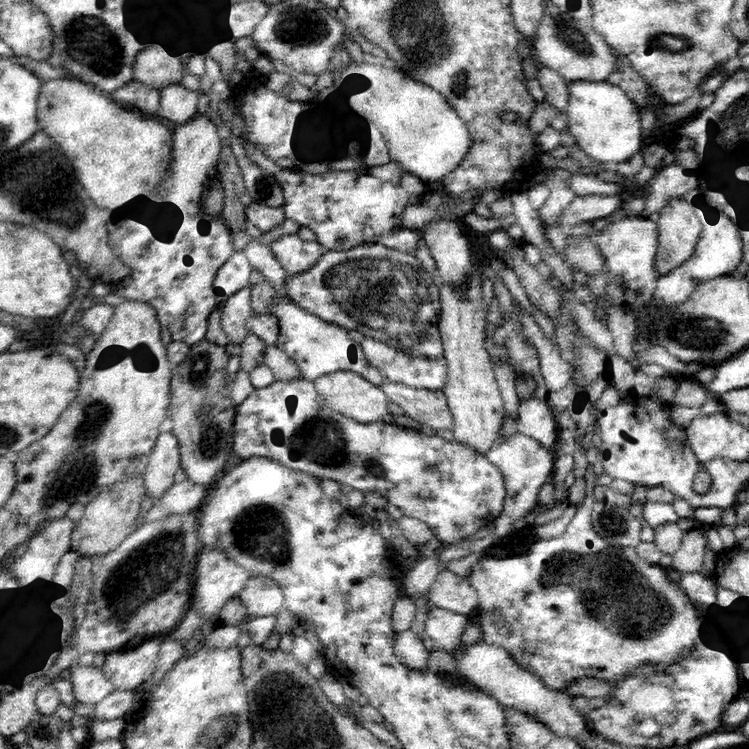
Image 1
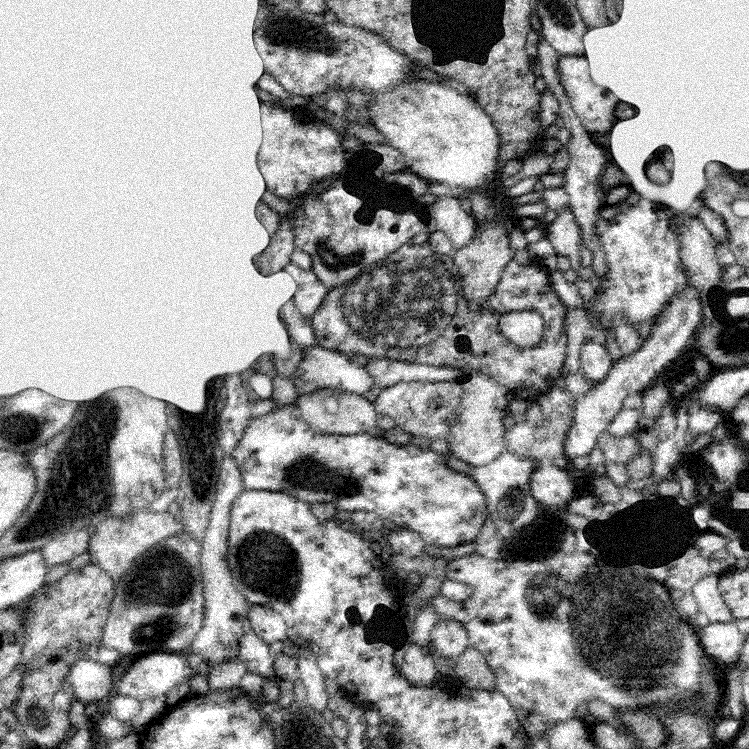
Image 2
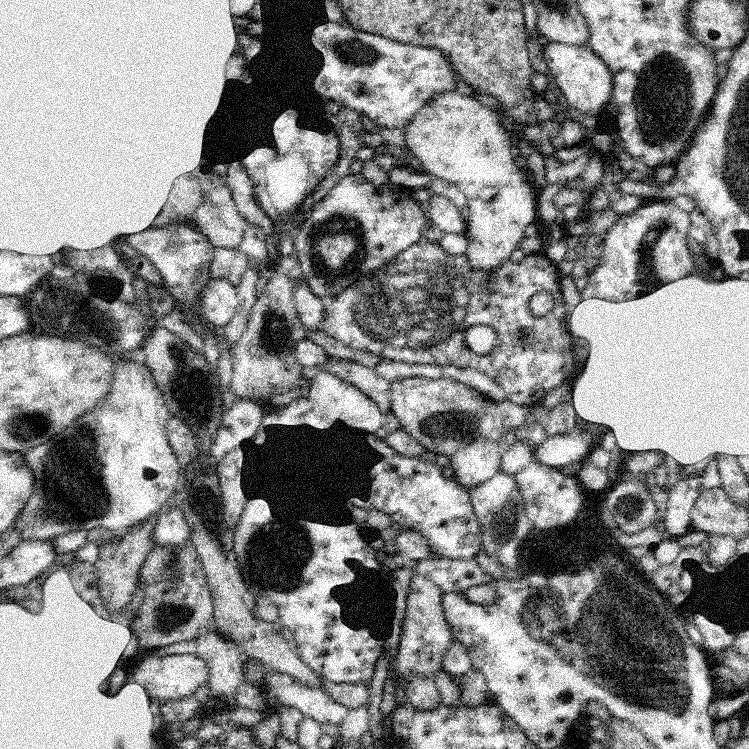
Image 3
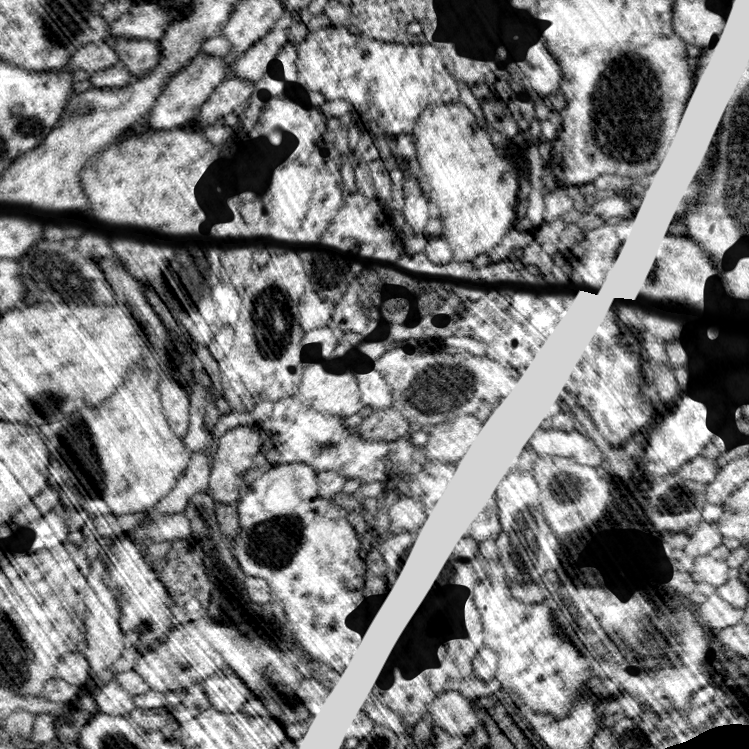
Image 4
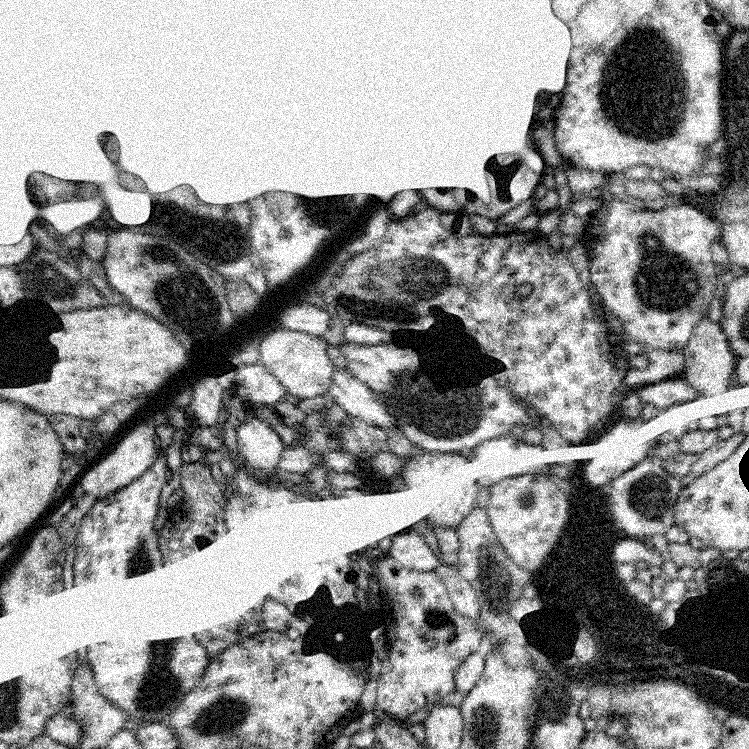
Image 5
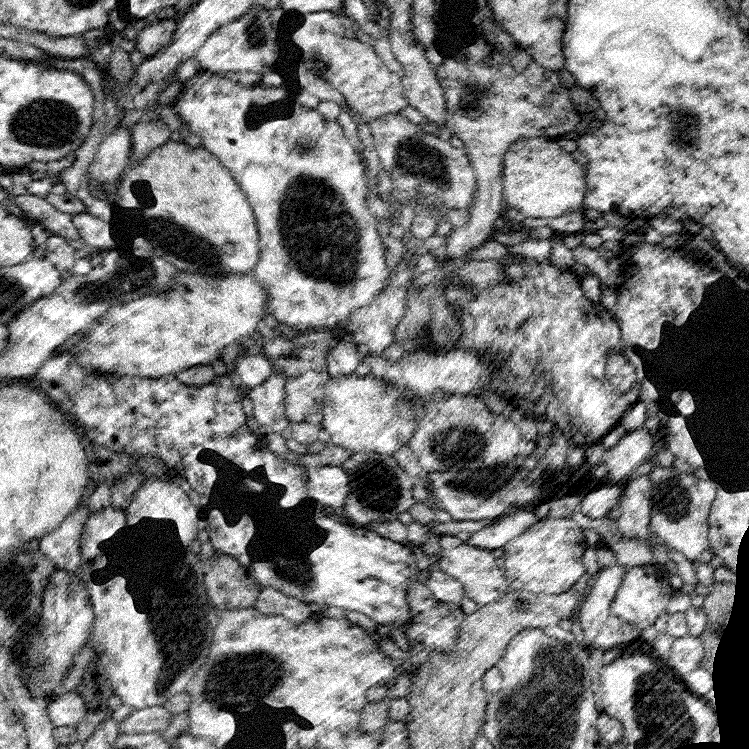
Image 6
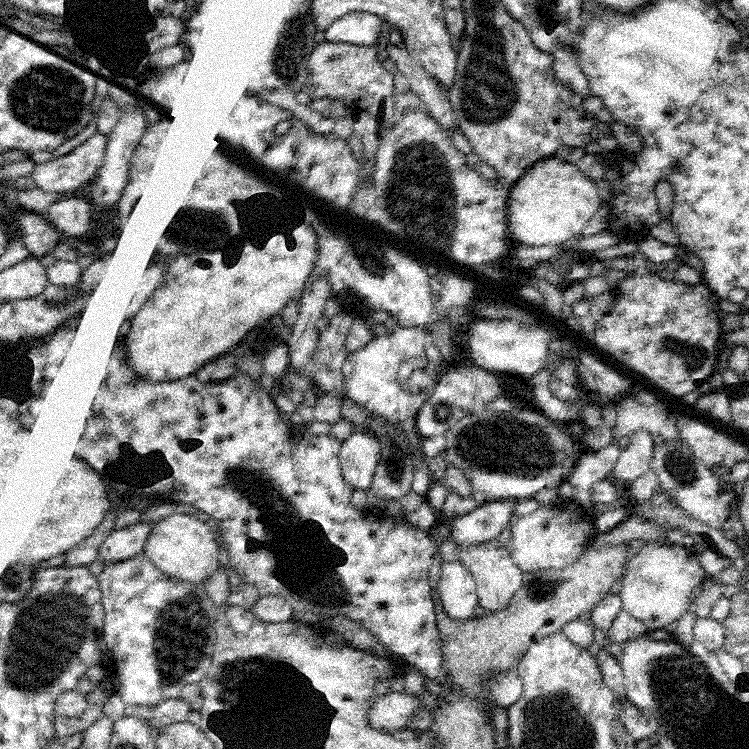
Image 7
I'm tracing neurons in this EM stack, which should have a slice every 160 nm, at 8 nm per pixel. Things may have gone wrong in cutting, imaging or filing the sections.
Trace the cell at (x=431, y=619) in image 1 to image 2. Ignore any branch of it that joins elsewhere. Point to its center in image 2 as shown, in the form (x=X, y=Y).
(x=449, y=637)

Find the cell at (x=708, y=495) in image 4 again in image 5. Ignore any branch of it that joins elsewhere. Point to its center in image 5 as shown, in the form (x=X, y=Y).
(x=709, y=460)

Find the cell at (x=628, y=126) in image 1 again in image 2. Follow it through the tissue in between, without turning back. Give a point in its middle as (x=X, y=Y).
(x=594, y=91)

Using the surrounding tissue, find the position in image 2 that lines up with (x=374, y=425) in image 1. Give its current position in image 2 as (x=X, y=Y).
(x=362, y=435)

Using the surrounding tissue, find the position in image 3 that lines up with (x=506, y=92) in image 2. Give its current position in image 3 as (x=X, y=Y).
(x=507, y=93)

